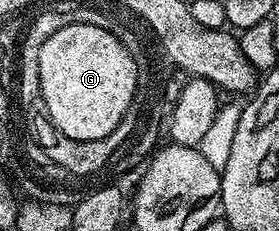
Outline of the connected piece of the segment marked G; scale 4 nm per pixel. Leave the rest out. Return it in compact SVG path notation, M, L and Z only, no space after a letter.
M71 22L40 48L40 102L62 136L100 140L120 124L132 103L138 64L118 35L90 23Z

